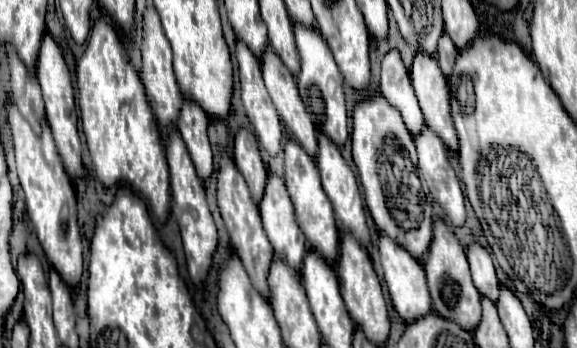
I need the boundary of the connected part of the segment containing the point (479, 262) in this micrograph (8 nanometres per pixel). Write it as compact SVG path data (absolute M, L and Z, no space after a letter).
M472 244L466 250L468 256L468 264L470 264L470 274L472 274L472 282L476 286L476 290L486 296L488 300L496 302L498 300L498 278L494 272L494 264L492 264L492 256L480 246L480 244Z

